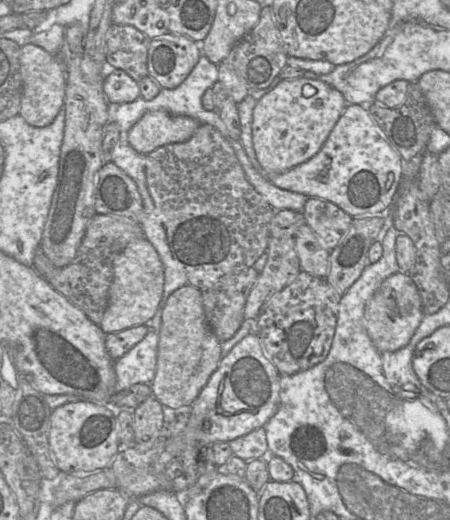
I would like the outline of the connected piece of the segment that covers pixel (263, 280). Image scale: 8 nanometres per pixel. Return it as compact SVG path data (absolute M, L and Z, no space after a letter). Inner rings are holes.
M269 237L266 253L267 262L247 297L244 319L257 320L266 301L289 285L301 272L294 238Z

